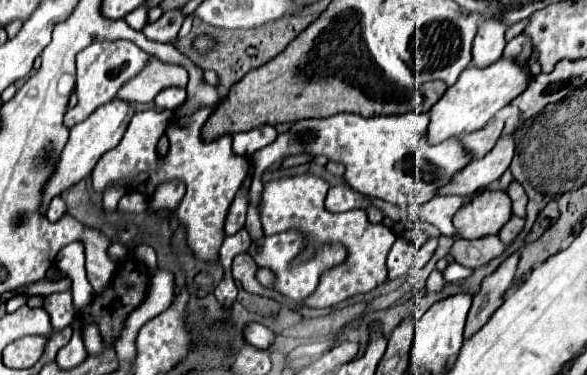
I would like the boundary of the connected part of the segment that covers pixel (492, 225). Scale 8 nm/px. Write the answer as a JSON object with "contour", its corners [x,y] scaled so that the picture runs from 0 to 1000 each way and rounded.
{"contour":[[[825,504],[814,509],[804,541],[777,568],[773,605],[790,637],[821,637],[828,627],[848,627],[848,616],[869,589],[869,579],[869,525],[852,504]]]}

